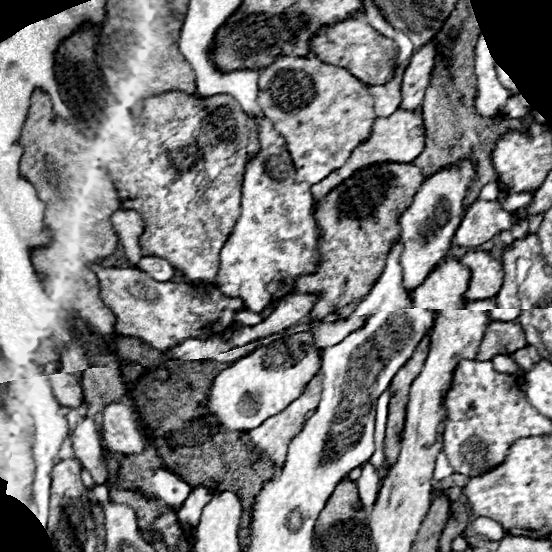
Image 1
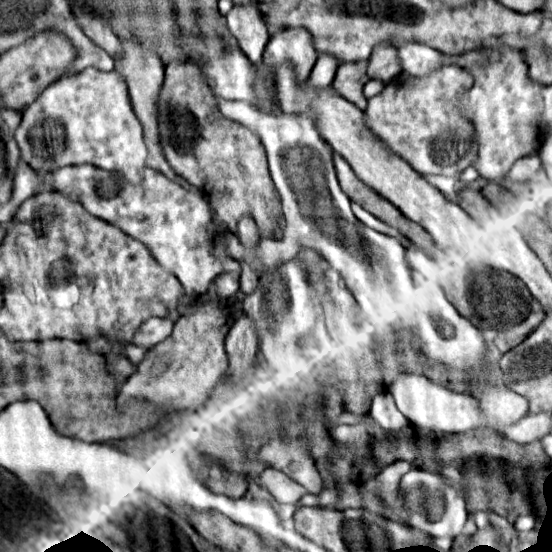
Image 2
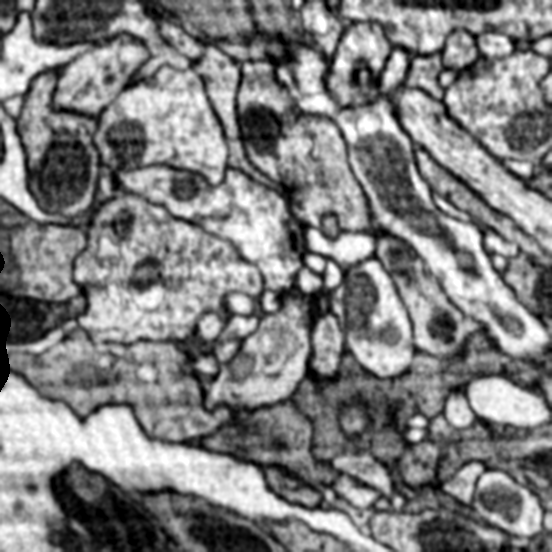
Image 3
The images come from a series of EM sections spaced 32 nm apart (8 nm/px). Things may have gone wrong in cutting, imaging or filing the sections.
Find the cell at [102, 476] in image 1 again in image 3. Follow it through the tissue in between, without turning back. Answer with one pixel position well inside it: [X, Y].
[359, 495]

